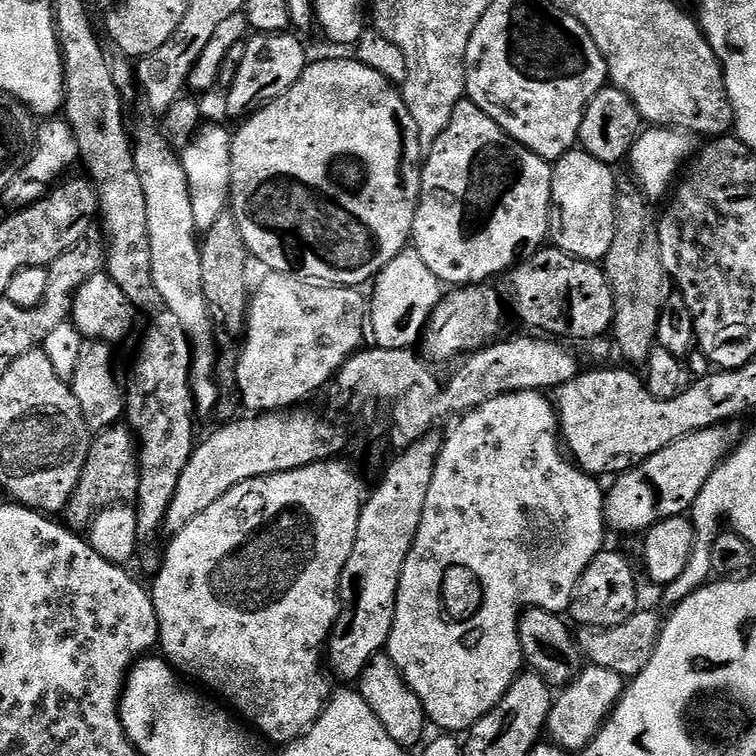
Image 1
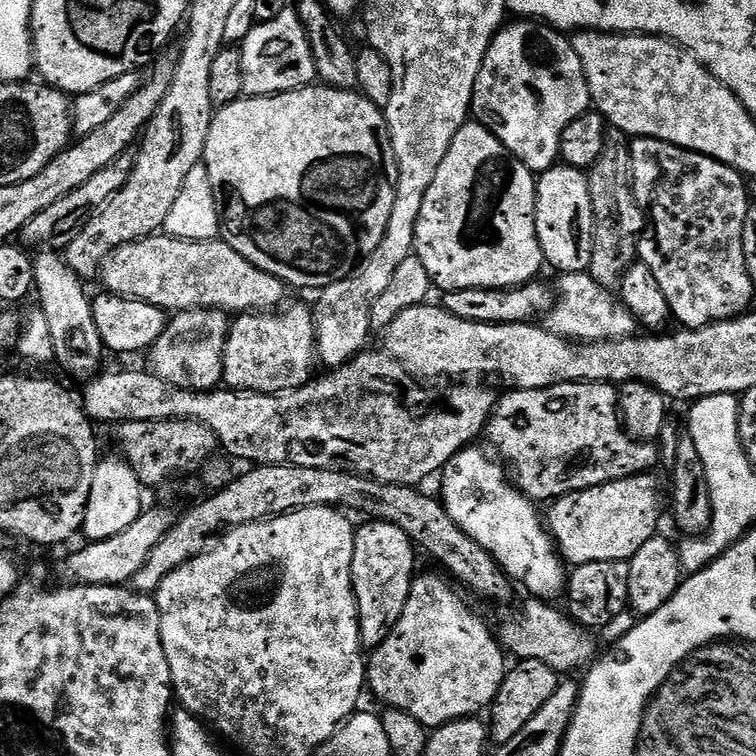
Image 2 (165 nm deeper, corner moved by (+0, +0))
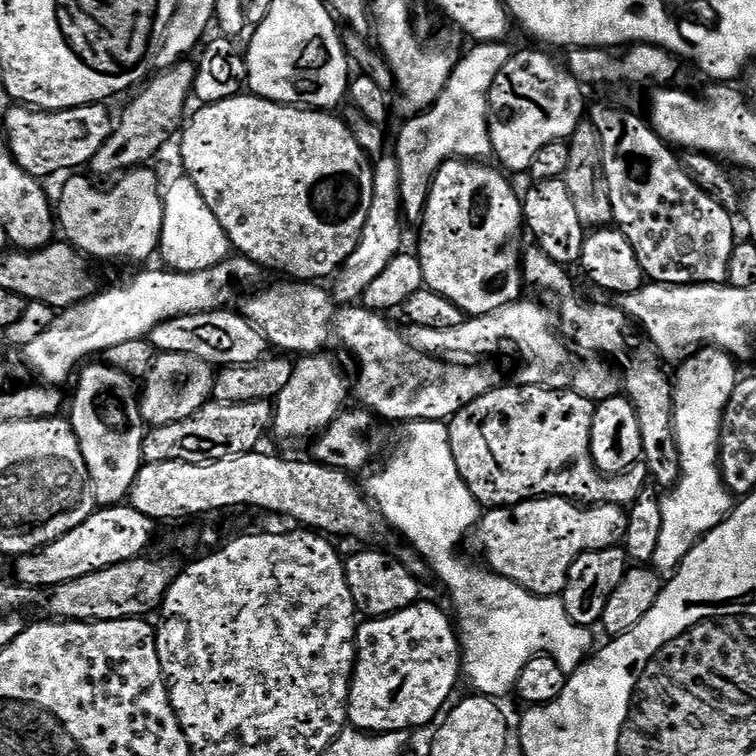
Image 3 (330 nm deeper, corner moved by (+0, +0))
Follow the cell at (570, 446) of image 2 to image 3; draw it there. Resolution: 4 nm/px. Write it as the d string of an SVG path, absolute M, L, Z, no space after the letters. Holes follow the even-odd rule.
M515 382L507 384L491 388L482 398L474 398L470 406L458 410L448 429L458 474L462 474L470 494L474 494L474 498L485 509L504 508L508 504L520 504L523 500L535 500L542 496L631 506L640 492L649 487L648 467L643 462L616 475L605 475L596 467L590 450L593 401L568 388L543 388L541 384Z

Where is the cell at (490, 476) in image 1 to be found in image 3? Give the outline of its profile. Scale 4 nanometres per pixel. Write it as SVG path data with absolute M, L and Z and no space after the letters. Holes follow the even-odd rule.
M414 603L389 616L365 619L357 627L356 669L352 672L352 685L348 695L348 724L353 729L369 734L407 733L408 728L420 728L432 719L435 721L453 699L452 691L455 690L456 683L462 680L458 632L453 617L451 620L436 604L424 603Z

